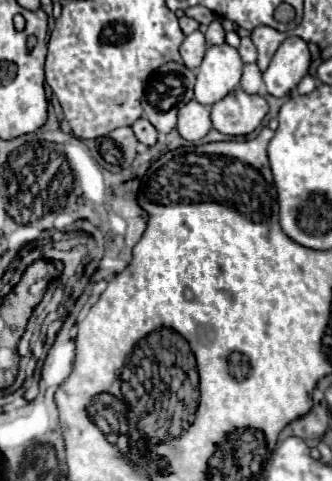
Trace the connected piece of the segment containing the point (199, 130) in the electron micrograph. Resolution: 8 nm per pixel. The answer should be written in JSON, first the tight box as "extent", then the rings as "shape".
{"extent":[176,100,212,142],"shape":[[[190,100],[186,106],[178,110],[178,124],[176,130],[188,142],[196,142],[208,134],[212,128],[210,124],[210,108],[202,106],[200,102]]]}

